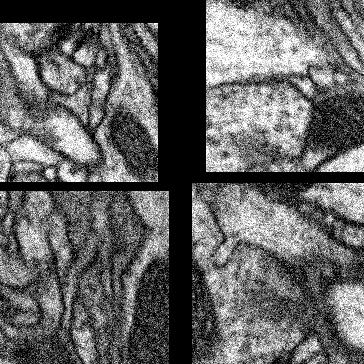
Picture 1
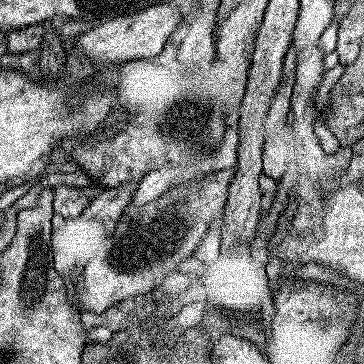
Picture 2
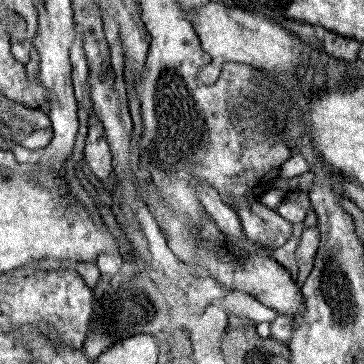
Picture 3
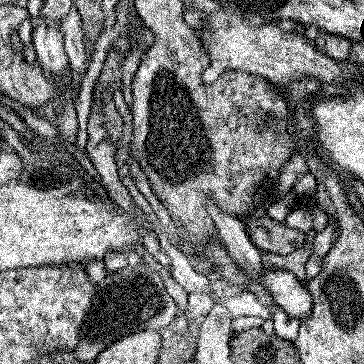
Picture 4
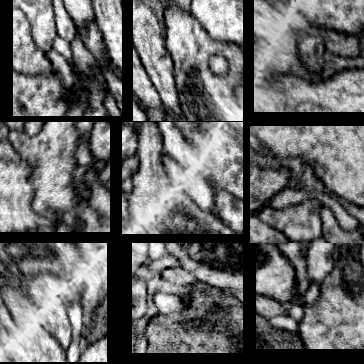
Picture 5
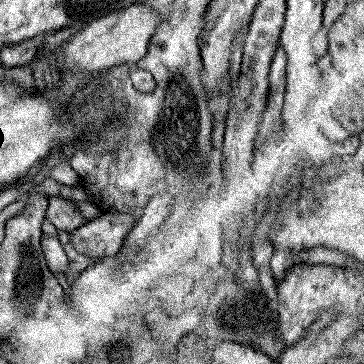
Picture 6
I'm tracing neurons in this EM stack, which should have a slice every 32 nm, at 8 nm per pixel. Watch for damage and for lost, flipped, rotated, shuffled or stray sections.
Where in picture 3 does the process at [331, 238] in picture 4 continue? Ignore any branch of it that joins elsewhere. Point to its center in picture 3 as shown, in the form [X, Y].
[310, 237]

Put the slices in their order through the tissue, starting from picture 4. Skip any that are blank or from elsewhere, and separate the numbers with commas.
4, 1, 3, 6, 2, 5

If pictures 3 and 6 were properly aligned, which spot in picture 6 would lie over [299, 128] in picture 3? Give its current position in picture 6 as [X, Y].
[60, 134]

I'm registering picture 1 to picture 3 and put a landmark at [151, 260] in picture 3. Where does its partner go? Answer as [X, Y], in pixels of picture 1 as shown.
[362, 69]

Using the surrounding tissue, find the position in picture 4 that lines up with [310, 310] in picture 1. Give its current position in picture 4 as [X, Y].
[292, 125]

